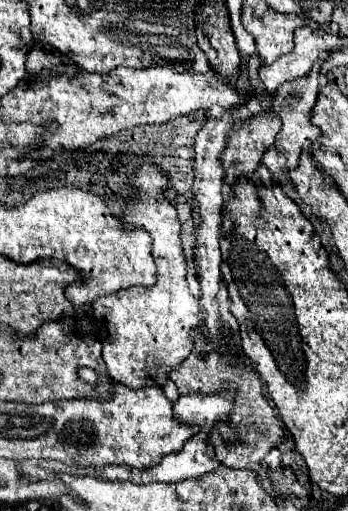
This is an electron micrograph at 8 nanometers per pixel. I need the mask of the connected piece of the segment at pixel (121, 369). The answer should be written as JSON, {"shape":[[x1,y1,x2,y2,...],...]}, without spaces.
{"shape":[[143,163,139,167,135,185,141,191,139,201,123,217,131,227,141,225,151,233,157,283,149,289,129,287,99,297,93,303,93,311,95,325,103,343,103,361,109,375,131,389,141,389,147,385,163,387,169,371,191,353,191,333,201,325,201,311,185,281,187,263,181,249,177,213,169,205,169,199,161,195,167,189,167,177,163,177,155,165]]}

